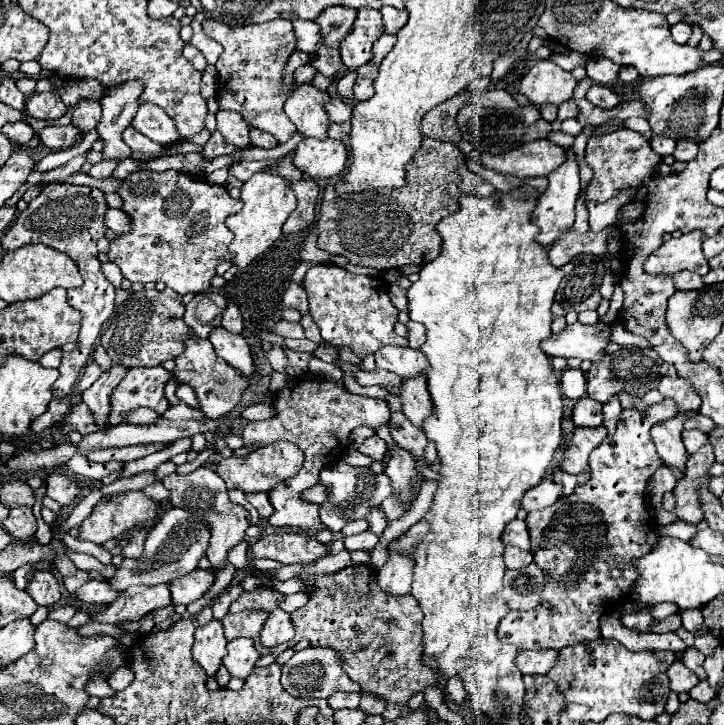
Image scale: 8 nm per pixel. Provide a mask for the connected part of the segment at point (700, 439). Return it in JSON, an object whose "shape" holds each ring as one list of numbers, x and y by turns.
{"shape":[[684,430,682,438,684,438,684,446,686,446,688,454,694,454,696,450,700,450,708,442,708,436,700,430]]}

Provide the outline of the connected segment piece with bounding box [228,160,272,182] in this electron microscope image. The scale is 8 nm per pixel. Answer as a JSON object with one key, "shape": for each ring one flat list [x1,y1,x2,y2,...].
{"shape":[[264,160,264,162,236,162,236,164,232,164,228,168,228,174,236,176,242,182,246,182,254,172,264,170,268,164,272,164,272,160]]}

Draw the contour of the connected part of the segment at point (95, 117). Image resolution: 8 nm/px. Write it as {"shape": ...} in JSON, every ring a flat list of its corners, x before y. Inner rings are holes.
{"shape":[[98,100,78,102,74,116,72,116,72,124,80,130,80,134,88,134,96,130,98,122,100,122,100,102]]}

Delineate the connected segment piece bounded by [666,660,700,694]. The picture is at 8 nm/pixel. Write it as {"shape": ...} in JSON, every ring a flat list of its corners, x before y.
{"shape":[[680,660,674,662,674,664,668,668,666,674,668,674,668,678,670,678,670,688,672,688,676,694,688,692,688,690,692,690,692,688,700,682,700,678,698,678,696,674,692,674,692,670,688,670]]}

